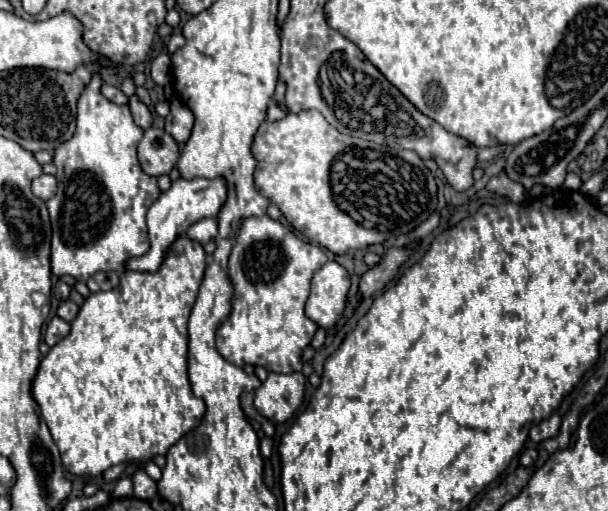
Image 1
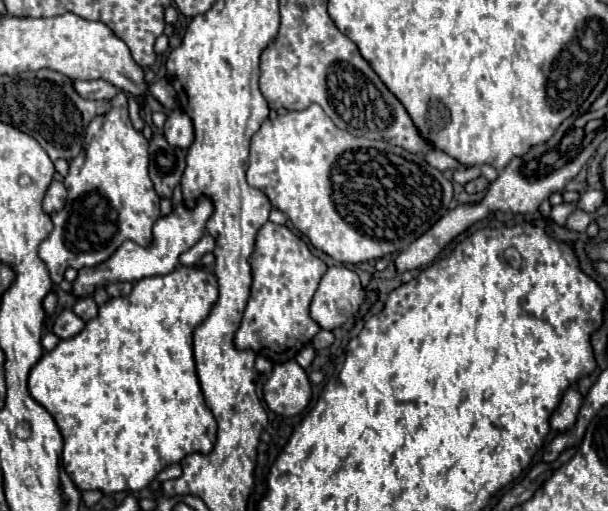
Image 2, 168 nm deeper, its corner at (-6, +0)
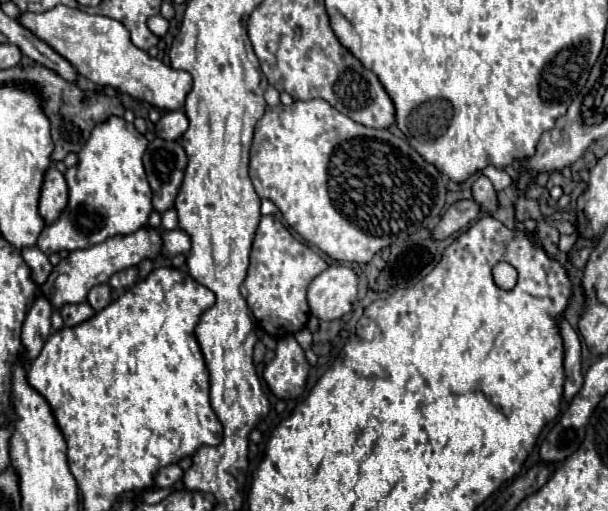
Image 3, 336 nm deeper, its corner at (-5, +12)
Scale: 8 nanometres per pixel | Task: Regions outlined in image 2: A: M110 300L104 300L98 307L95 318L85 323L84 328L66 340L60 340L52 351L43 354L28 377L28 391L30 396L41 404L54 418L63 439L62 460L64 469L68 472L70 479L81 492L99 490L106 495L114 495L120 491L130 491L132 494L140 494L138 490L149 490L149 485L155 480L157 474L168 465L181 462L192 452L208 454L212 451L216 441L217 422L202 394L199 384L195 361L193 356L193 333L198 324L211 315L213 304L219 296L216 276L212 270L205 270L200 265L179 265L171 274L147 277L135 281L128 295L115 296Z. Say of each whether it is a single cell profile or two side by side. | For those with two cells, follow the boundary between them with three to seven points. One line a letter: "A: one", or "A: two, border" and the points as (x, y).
A: one

